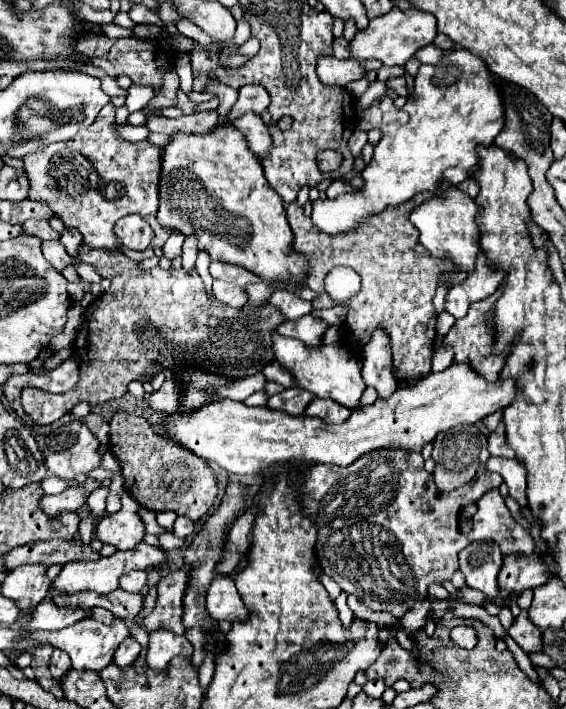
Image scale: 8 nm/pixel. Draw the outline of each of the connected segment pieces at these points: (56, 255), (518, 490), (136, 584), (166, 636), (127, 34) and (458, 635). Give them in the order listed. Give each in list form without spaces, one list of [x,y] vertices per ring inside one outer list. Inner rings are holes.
[[[51,240],[51,242],[43,242],[43,256],[51,262],[51,266],[55,266],[59,272],[71,264],[71,256],[67,254],[65,246],[59,240]]]
[[[489,458],[489,472],[497,472],[503,476],[509,494],[521,504],[525,506],[527,498],[523,494],[523,490],[527,488],[527,480],[523,474],[523,466],[519,466],[519,462],[509,460],[509,458]]]
[[[129,572],[119,578],[119,588],[127,592],[139,592],[147,580],[147,572]]]
[[[157,630],[149,634],[147,648],[147,666],[155,672],[167,672],[175,656],[191,660],[193,646],[185,636],[175,636],[169,630]]]
[[[115,24],[101,25],[101,30],[113,40],[119,38],[130,38],[132,36],[132,29],[123,28]]]
[[[459,625],[451,630],[451,639],[461,648],[471,650],[477,644],[477,633],[471,626]]]

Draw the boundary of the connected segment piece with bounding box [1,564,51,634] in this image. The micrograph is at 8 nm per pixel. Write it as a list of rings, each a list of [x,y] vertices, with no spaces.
[[[23,564],[11,570],[3,582],[1,594],[7,598],[13,598],[15,604],[19,606],[19,616],[11,630],[31,634],[33,630],[29,628],[33,608],[41,604],[47,596],[47,590],[51,582],[45,576],[47,566],[43,564]]]

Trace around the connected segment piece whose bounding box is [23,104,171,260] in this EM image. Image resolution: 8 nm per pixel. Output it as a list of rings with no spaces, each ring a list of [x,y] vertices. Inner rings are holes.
[[[107,104],[99,116],[95,118],[93,126],[89,126],[87,130],[81,130],[77,134],[77,138],[67,140],[67,142],[59,142],[59,144],[51,144],[43,150],[37,150],[35,154],[29,154],[27,158],[23,158],[25,162],[25,170],[27,170],[27,178],[31,182],[29,188],[29,198],[37,200],[37,202],[45,202],[49,204],[49,208],[53,210],[53,214],[57,218],[63,220],[63,224],[67,228],[77,228],[83,234],[83,242],[89,248],[113,248],[119,246],[117,244],[117,236],[113,232],[113,226],[119,218],[127,216],[127,214],[141,214],[149,226],[155,232],[155,238],[151,242],[151,246],[143,252],[131,252],[131,250],[123,250],[123,254],[127,254],[131,260],[143,260],[153,256],[153,248],[161,248],[165,244],[165,240],[171,236],[171,230],[159,226],[155,214],[157,214],[157,206],[159,206],[159,194],[157,194],[157,184],[159,184],[159,148],[151,146],[149,142],[125,142],[123,138],[115,136],[111,130],[111,124],[115,122],[115,106]]]

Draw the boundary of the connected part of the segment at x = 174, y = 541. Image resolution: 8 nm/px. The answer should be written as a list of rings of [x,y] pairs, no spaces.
[[[164,533],[158,536],[159,543],[165,551],[170,551],[176,548],[180,548],[184,544],[184,540],[177,538],[172,533]]]

